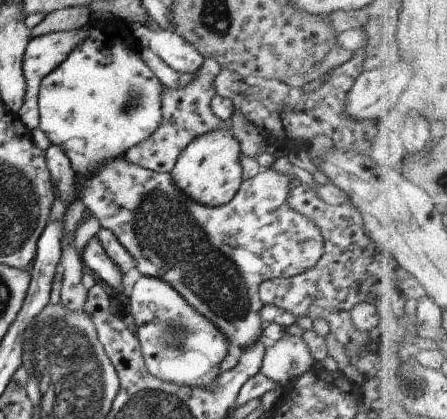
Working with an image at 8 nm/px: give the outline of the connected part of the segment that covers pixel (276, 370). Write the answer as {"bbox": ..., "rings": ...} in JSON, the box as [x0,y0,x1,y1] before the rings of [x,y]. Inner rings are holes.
{"bbox":[258,333,315,386],"rings":[[[285,333],[265,346],[258,371],[282,386],[314,366],[315,362],[301,337]]]}

